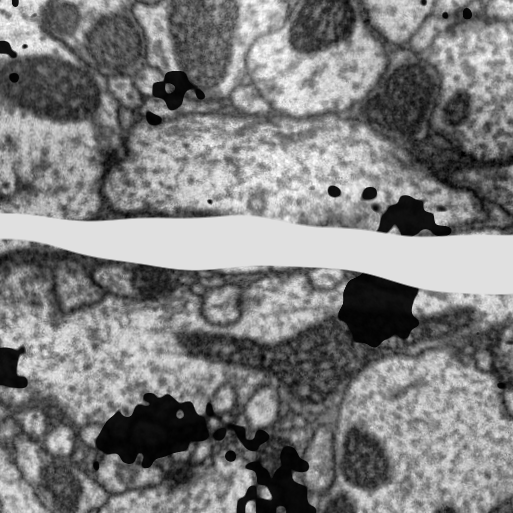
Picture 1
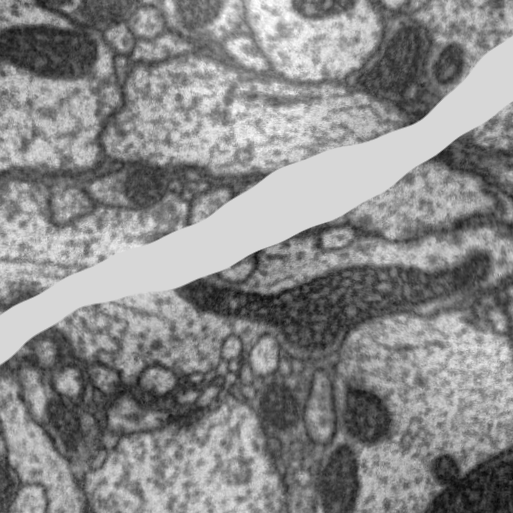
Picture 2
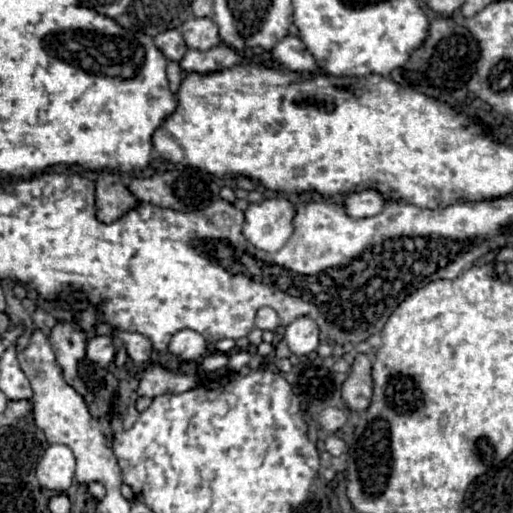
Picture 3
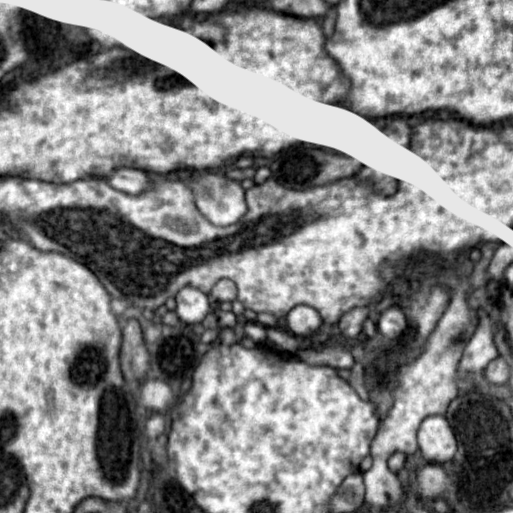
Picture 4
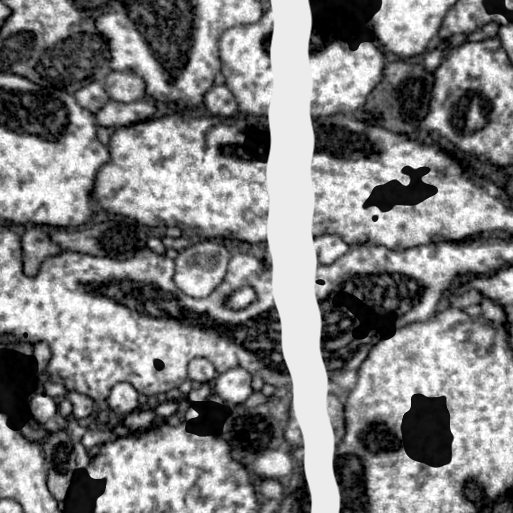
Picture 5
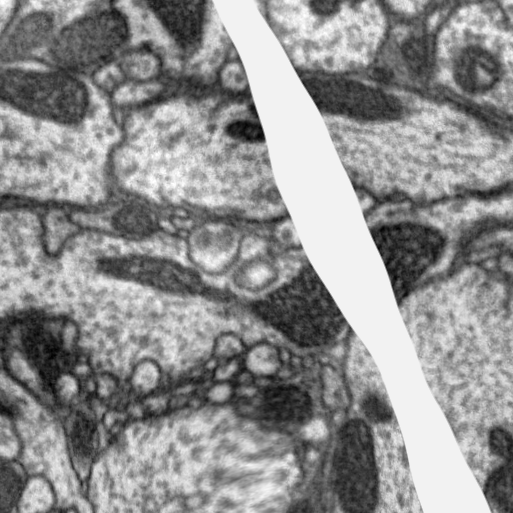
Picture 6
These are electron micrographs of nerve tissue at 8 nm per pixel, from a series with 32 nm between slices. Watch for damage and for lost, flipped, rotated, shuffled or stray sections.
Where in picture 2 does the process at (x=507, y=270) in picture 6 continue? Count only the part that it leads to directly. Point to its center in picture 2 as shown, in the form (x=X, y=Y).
(x=501, y=321)

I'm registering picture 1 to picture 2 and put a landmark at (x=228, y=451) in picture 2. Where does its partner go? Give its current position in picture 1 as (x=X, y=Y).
(x=223, y=504)

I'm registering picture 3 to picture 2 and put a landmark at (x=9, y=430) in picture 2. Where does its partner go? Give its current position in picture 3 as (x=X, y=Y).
(x=38, y=394)

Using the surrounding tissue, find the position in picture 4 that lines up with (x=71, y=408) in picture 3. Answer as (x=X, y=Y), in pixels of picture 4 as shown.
(x=421, y=378)

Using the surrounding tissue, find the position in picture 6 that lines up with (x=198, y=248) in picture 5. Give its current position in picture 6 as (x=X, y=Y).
(x=207, y=229)

